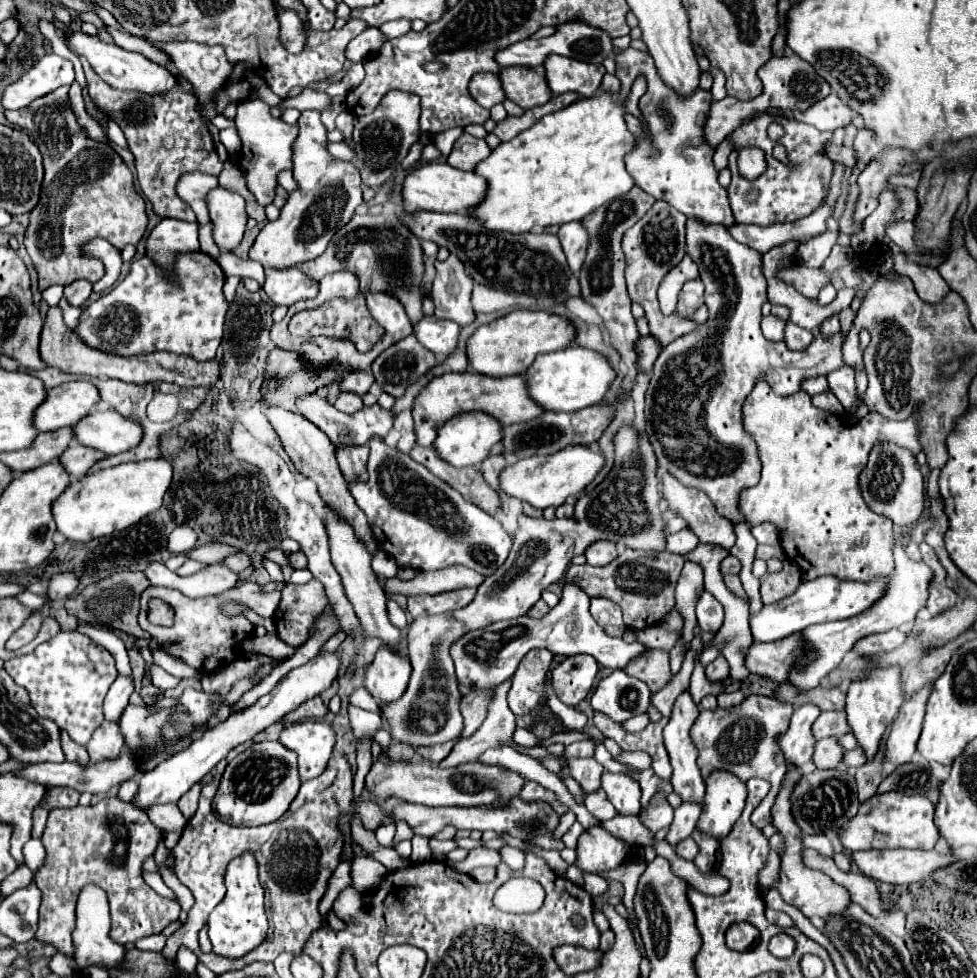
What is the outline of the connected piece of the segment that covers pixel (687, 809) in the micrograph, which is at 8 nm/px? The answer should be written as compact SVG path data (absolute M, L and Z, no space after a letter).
M682 803L676 811L674 811L674 821L668 827L666 833L666 841L674 847L676 843L680 843L682 839L690 837L690 833L696 827L696 821L700 817L700 807L694 803Z

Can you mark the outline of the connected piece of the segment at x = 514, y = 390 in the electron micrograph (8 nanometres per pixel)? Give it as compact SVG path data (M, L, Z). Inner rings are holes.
M464 371L464 373L446 373L440 377L434 377L414 399L412 405L412 419L414 419L414 433L416 443L422 447L430 447L436 439L436 431L442 423L446 423L450 417L466 411L484 411L490 413L494 419L498 419L502 425L514 425L522 421L536 419L544 413L542 407L538 407L526 391L526 379L524 375L512 375L512 377L486 377L480 373Z

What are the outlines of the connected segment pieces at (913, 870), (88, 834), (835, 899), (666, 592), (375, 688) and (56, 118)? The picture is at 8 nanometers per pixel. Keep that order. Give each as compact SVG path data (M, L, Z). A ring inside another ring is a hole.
M870 849L854 851L852 861L858 869L882 883L908 885L926 881L934 871L950 865L954 859L936 851L910 851L910 849Z
M108 797L90 807L54 809L50 811L42 843L46 859L36 871L36 885L42 891L36 939L54 945L60 953L70 955L75 951L70 939L76 925L75 908L80 889L88 883L108 893L112 915L110 939L114 943L126 945L156 935L180 915L180 903L176 899L160 897L142 879L142 861L156 851L158 829L132 803Z
M790 769L786 773L786 779L784 779L784 785L778 793L778 799L774 803L774 825L778 827L778 831L784 835L786 839L786 851L782 855L782 869L780 869L780 881L776 885L776 889L780 891L782 899L790 905L794 905L796 909L800 909L808 919L812 917L820 917L820 919L828 919L832 915L842 915L846 911L846 907L852 903L850 901L850 895L848 895L848 889L842 889L842 885L834 883L828 875L820 873L820 871L814 871L814 869L808 869L802 865L802 843L800 843L800 831L798 831L798 825L794 823L792 815L790 815L790 791L794 787L794 783L800 779L800 771L796 769Z
M624 549L620 557L616 557L606 567L592 567L592 565L570 565L564 579L580 585L590 597L608 597L614 599L624 611L624 625L628 629L648 629L658 623L674 609L676 597L674 589L678 577L682 573L684 557L674 553L646 553L646 551L630 551Z
M380 647L372 665L366 669L366 689L372 697L378 699L380 705L398 701L402 693L406 693L406 685L410 681L412 665L406 657L392 653L388 647Z
M70 85L38 99L38 105L28 105L22 111L6 111L12 125L28 129L44 157L44 183L40 203L30 213L24 245L38 271L38 289L44 291L54 283L72 283L86 279L96 283L104 265L98 259L84 255L82 245L96 237L106 239L116 249L138 245L142 239L148 217L144 199L136 193L130 169L122 163L114 149L104 143L92 141L78 127L76 117L68 103Z

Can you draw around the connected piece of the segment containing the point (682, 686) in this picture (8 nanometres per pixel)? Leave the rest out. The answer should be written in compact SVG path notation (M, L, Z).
M690 649L686 653L679 673L674 675L670 683L651 697L652 705L662 713L663 717L670 717L676 699L689 687L695 659L698 655L700 655L700 651Z

